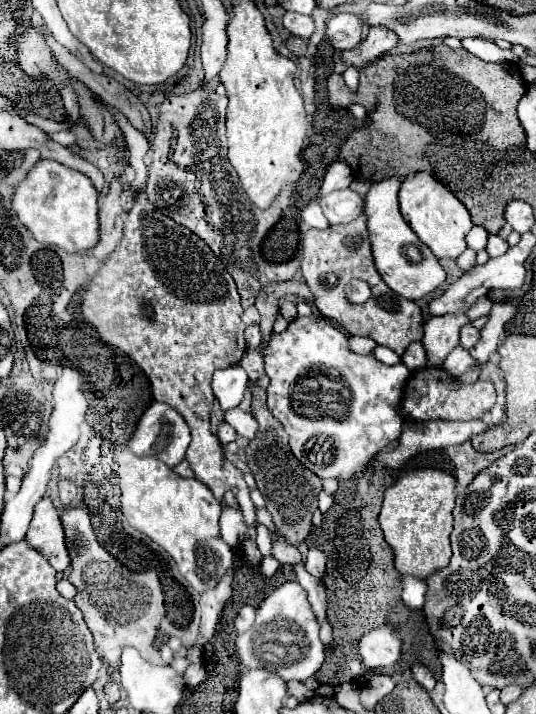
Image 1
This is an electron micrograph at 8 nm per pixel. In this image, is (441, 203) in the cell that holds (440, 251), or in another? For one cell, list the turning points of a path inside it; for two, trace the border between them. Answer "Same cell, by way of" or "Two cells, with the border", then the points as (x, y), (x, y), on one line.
Same cell, by way of (448, 221)

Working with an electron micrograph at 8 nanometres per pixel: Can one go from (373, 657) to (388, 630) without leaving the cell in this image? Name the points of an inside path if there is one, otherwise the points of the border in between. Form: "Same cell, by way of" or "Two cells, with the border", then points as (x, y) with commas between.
Same cell, by way of (381, 644)

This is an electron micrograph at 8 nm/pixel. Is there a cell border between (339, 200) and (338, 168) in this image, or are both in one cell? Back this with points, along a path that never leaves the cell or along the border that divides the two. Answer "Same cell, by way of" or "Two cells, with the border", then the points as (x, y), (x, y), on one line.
Two cells, with the border (318, 198), (325, 197), (326, 195), (333, 193), (334, 191), (346, 189), (346, 187), (350, 186)

